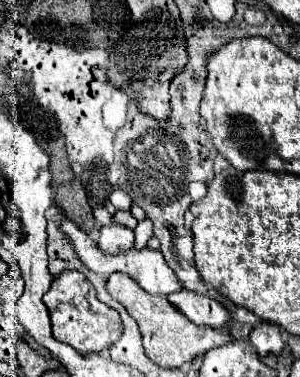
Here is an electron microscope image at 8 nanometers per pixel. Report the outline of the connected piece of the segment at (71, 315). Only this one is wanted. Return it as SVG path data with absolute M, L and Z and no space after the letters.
M64 270L52 280L50 290L44 294L44 304L50 312L52 334L56 340L62 340L76 348L80 354L100 352L110 348L122 336L122 320L118 312L96 298L96 290L88 280L76 270Z

